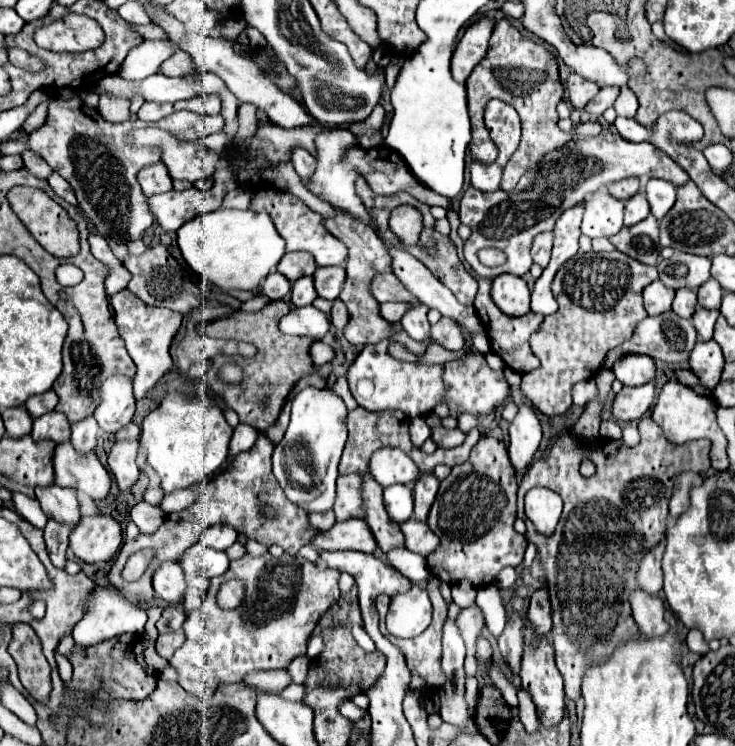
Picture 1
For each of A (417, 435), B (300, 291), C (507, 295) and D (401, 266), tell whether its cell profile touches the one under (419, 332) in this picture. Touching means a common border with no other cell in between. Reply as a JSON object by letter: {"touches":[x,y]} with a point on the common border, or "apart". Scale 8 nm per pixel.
{"A":"apart","B":"apart","C":"apart","D":{"touches":[423,303]}}

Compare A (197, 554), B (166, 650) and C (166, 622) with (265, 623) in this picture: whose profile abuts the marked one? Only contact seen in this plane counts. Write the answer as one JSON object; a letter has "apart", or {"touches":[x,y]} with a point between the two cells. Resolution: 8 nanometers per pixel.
{"A":{"touches":[222,573]},"B":{"touches":[179,646]},"C":{"touches":[183,622]}}

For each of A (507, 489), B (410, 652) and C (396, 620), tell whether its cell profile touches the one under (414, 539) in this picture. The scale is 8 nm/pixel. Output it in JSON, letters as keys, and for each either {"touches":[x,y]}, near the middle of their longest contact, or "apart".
{"A":{"touches":[437,537]},"B":"apart","C":"apart"}

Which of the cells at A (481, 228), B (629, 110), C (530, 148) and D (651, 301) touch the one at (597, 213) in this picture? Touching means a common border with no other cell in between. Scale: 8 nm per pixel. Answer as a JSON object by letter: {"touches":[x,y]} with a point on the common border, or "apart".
{"A":{"touches":[595,191]},"B":"apart","C":"apart","D":"apart"}

